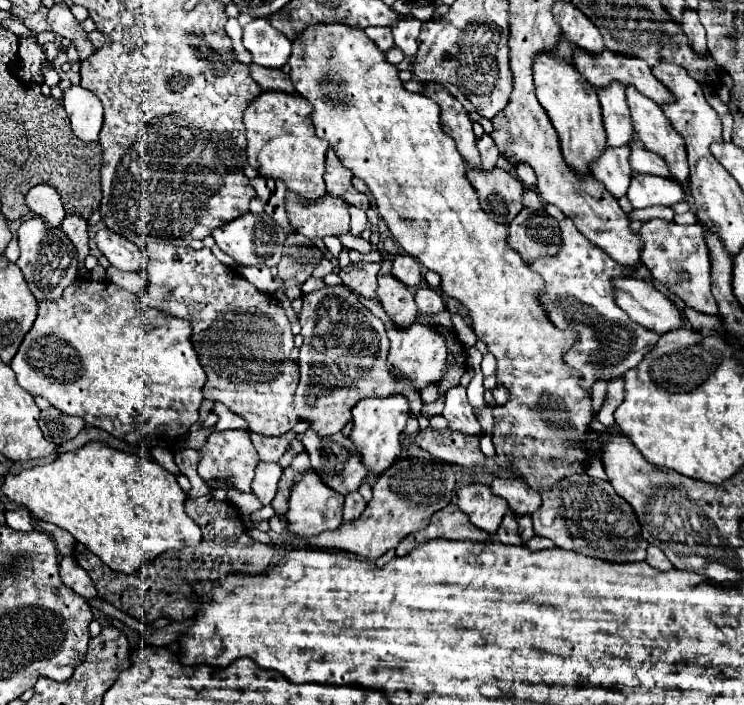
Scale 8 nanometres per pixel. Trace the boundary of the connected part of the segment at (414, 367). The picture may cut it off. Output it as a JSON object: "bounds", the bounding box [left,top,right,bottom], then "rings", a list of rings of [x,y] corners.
{"bounds":[382,315,446,389],"rings":[[[384,315],[382,321],[386,325],[386,333],[390,339],[390,349],[388,349],[390,373],[394,375],[398,371],[398,373],[410,377],[418,389],[424,389],[426,385],[440,381],[446,371],[446,337],[440,331],[440,327],[434,323],[414,321],[410,325],[410,329],[396,329],[396,325],[392,325],[388,315]]]}

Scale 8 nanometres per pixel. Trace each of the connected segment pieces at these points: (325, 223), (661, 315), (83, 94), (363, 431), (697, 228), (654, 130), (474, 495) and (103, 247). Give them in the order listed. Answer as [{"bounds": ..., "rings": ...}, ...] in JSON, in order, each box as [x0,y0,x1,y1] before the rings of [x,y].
[{"bounds":[286,193,350,241],"rings":[[[286,193],[286,213],[292,229],[312,241],[348,233],[348,209],[350,205],[342,197],[330,193],[316,201],[304,201],[304,197],[296,197],[296,193]]]},{"bounds":[614,279,686,335],"rings":[[[618,279],[614,287],[616,303],[638,325],[660,335],[686,325],[684,313],[666,295],[654,289],[652,283],[640,279]]]},{"bounds":[64,85,102,141],"rings":[[[80,85],[64,91],[64,109],[70,117],[72,133],[82,141],[96,141],[102,129],[100,99]]]},{"bounds":[350,393,410,475],"rings":[[[394,393],[388,397],[368,397],[364,401],[358,401],[352,409],[354,417],[354,431],[350,433],[350,439],[358,447],[358,453],[368,465],[372,475],[384,473],[390,463],[400,457],[402,445],[400,445],[400,433],[406,427],[406,421],[410,419],[410,403],[402,393]]]},{"bounds":[638,219,718,315],"rings":[[[652,219],[640,227],[638,235],[644,245],[640,259],[650,269],[652,277],[662,285],[666,285],[668,291],[678,295],[688,307],[700,313],[718,315],[716,299],[710,293],[710,259],[702,235],[702,225],[700,223],[678,225],[674,221]]]},{"bounds":[626,87,688,187],"rings":[[[626,87],[626,101],[628,101],[628,107],[632,111],[632,125],[634,125],[636,135],[640,137],[640,141],[646,145],[646,149],[662,155],[670,167],[672,179],[680,181],[682,187],[686,187],[688,185],[688,155],[684,149],[684,139],[678,137],[678,133],[672,129],[672,123],[666,121],[662,109],[652,99],[644,97],[640,91]]]},{"bounds":[456,483,508,533],"rings":[[[482,483],[464,485],[458,491],[456,505],[470,517],[476,527],[488,533],[494,533],[498,529],[504,513],[508,511],[508,503],[502,501],[502,497],[496,497],[490,487]]]},{"bounds":[96,229,146,271],"rings":[[[100,229],[96,233],[96,245],[102,251],[102,255],[118,269],[122,271],[144,271],[146,269],[146,257],[144,253],[126,237],[120,237],[118,233],[112,233],[110,229]]]}]

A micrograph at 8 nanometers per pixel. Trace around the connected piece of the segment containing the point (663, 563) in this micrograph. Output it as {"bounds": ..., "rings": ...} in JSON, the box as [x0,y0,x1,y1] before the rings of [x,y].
{"bounds":[646,545,672,571],"rings":[[[648,545],[646,563],[652,565],[654,569],[660,569],[660,571],[670,571],[672,569],[672,563],[668,561],[668,557],[664,557],[664,553],[656,545]]]}

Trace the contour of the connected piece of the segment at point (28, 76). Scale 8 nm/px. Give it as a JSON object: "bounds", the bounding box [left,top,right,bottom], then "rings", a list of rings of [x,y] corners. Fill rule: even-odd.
{"bounds":[16,29,46,83],"rings":[[[30,29],[30,35],[20,37],[20,49],[18,49],[18,65],[16,65],[16,75],[30,83],[42,83],[42,75],[40,75],[40,63],[46,61],[44,53],[42,53],[42,45],[36,41],[36,33]]]}

